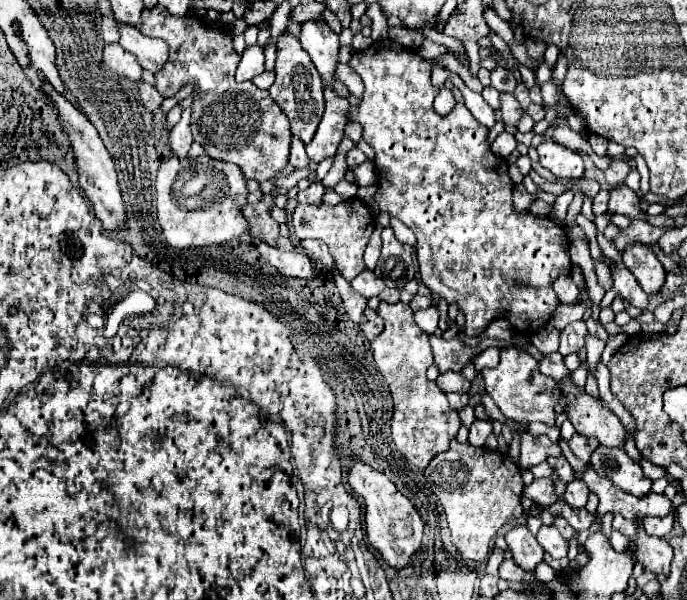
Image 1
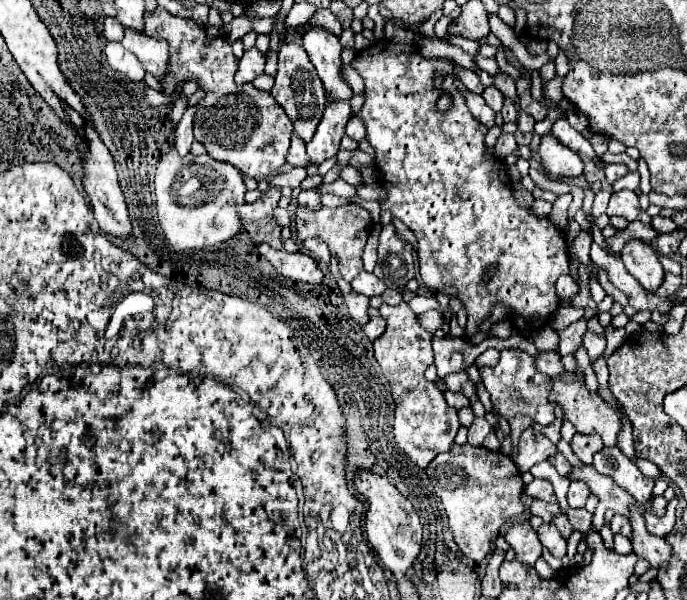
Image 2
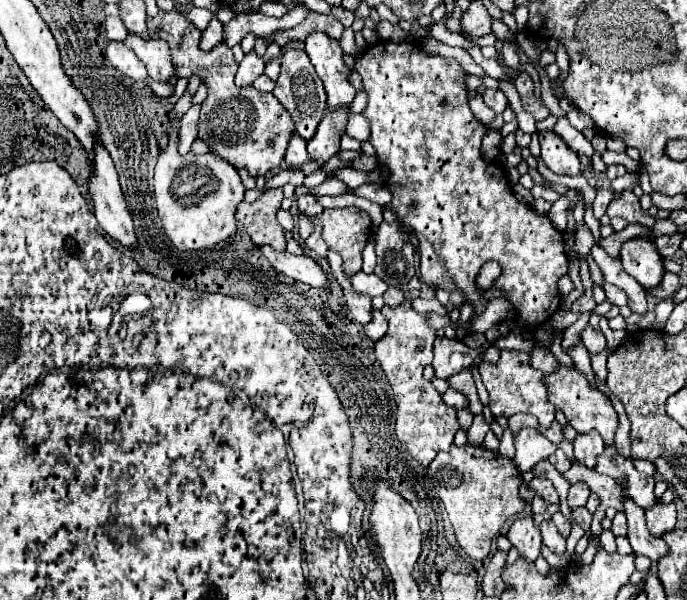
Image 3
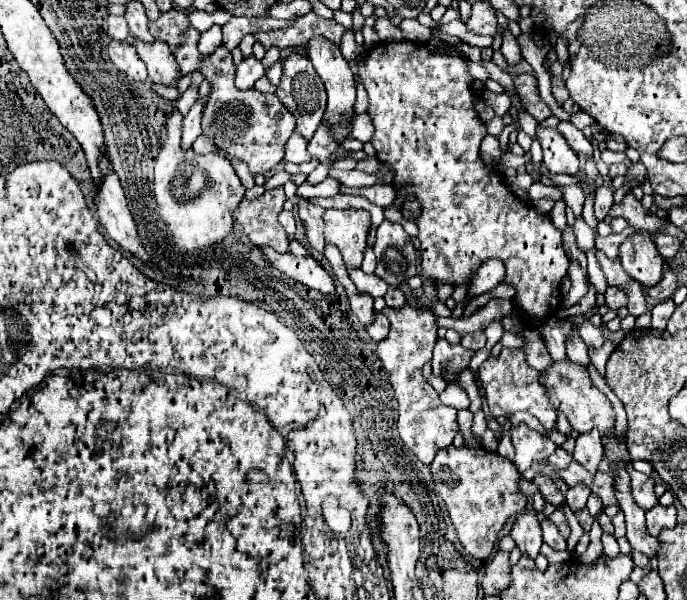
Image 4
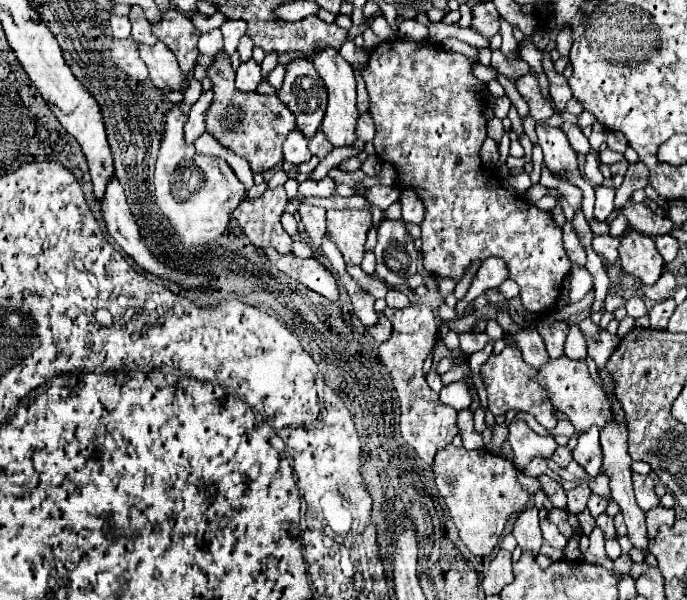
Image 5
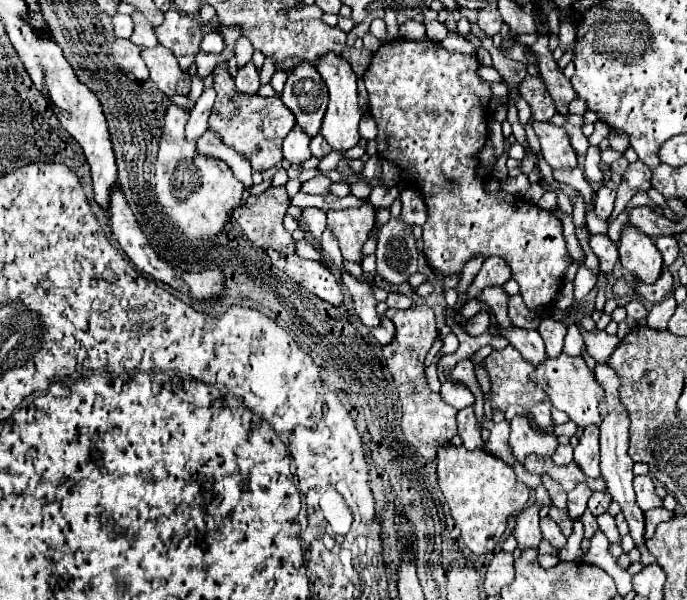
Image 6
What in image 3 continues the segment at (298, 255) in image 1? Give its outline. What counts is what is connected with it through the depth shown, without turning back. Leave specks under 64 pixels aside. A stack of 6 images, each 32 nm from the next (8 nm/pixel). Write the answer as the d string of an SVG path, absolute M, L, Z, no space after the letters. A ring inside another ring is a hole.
M262 246L260 250L280 274L290 276L298 282L310 284L314 288L328 288L324 270L310 256L306 256L306 254L294 256L294 254L288 254L288 252L276 252L270 246Z

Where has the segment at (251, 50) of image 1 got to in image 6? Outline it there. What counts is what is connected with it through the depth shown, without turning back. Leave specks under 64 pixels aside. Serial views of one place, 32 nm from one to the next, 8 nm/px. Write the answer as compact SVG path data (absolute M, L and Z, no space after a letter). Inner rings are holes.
M248 62L242 66L234 78L236 88L244 94L256 94L260 88L260 70L254 66L254 62Z

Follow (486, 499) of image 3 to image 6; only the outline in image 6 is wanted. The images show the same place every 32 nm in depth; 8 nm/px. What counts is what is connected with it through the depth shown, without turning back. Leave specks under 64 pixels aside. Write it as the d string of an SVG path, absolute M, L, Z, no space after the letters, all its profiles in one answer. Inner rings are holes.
M446 444L436 456L438 486L450 506L452 518L460 526L464 544L474 554L490 554L506 530L506 522L514 512L524 510L528 488L516 480L510 464L488 454L486 450L466 450L464 446Z

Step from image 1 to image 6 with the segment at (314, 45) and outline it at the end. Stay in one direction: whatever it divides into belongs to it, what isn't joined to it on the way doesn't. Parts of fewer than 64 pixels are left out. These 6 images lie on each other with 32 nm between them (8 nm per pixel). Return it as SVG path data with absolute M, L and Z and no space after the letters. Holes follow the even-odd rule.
M328 54L328 58L320 58L320 62L314 64L316 70L322 74L322 80L328 86L330 92L330 102L328 102L328 110L324 114L324 122L322 122L322 134L328 140L328 144L334 150L346 150L358 144L360 134L358 134L358 122L364 114L364 110L358 106L358 98L356 98L356 74L352 72L350 64L340 56L336 58L336 54Z

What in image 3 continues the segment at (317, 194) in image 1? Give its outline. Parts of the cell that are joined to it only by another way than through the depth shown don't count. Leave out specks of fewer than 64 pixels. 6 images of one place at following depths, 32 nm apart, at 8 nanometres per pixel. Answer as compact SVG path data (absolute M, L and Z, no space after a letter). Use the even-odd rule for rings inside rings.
M310 192L308 194L300 194L296 198L296 204L298 204L300 210L308 212L310 218L314 218L318 212L322 212L322 206L318 206L318 196L316 194L310 194Z

